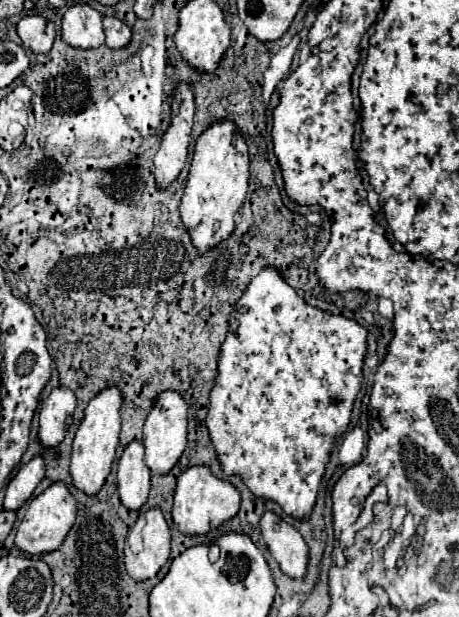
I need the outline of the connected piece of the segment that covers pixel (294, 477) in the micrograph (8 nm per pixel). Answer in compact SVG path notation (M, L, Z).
M265 268L251 280L229 322L237 324L237 336L229 330L221 346L219 374L207 414L207 428L221 468L227 476L239 474L255 496L275 500L285 514L309 518L333 442L347 430L355 396L361 390L367 330L355 320L331 316L305 304L273 268Z

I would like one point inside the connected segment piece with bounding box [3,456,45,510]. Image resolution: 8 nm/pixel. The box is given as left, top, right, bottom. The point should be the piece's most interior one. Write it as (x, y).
(25, 481)

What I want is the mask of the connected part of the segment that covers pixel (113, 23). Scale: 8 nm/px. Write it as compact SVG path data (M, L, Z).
M105 16L103 18L103 28L105 28L105 36L107 36L105 44L109 48L123 48L125 44L129 44L131 28L123 20L119 20L115 16Z

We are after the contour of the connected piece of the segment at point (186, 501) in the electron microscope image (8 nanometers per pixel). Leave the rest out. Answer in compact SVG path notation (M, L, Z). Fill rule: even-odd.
M191 466L177 478L175 502L173 502L173 524L183 534L205 534L217 528L221 522L233 518L239 512L239 492L231 482L217 478L209 466Z

